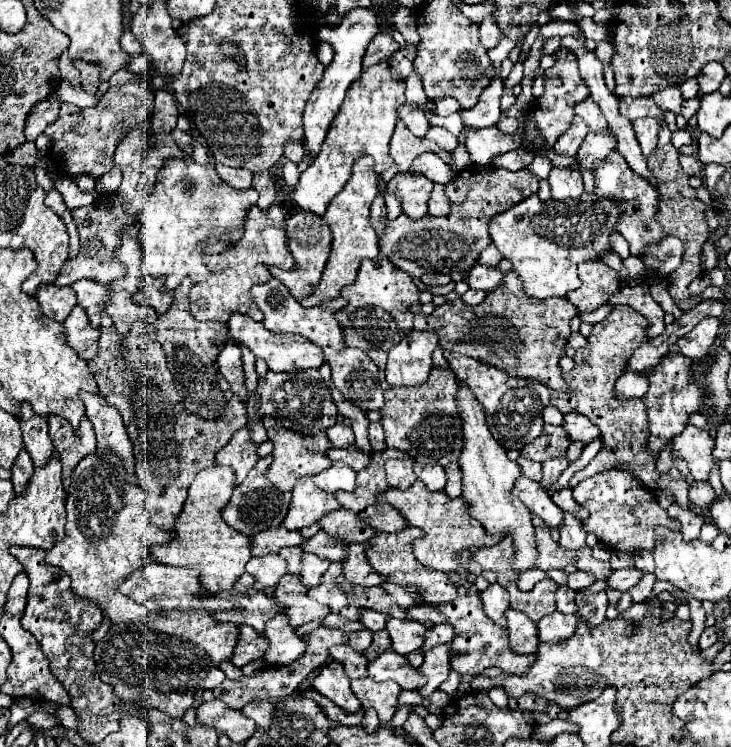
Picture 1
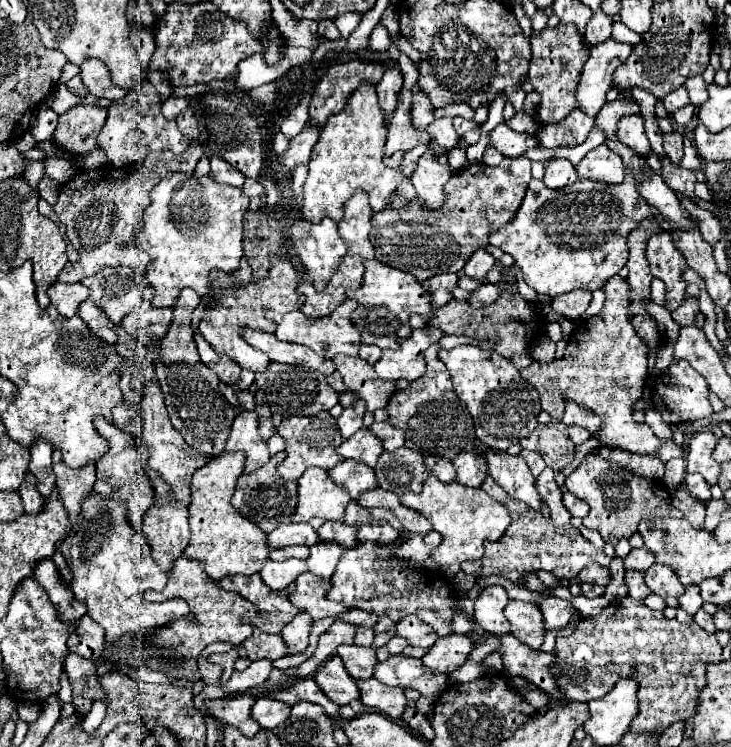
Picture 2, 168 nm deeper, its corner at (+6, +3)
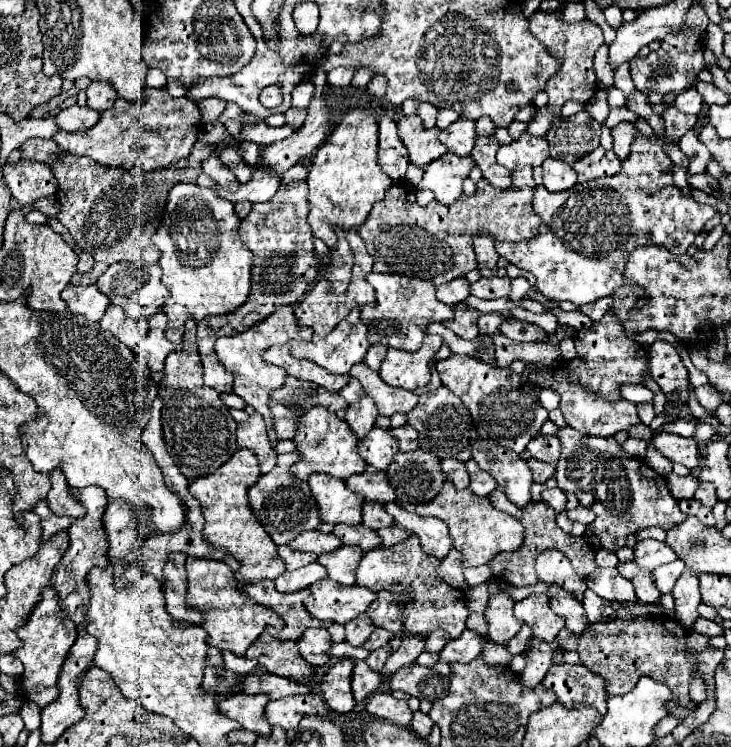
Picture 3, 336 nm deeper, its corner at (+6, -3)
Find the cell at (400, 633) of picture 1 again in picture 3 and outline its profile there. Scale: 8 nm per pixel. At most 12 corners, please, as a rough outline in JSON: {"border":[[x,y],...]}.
{"border":[[443,630],[425,636],[425,652],[439,654],[451,638]]}

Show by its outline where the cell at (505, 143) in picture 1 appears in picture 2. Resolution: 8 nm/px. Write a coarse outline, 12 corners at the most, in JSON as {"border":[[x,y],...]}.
{"border":[[507,124],[491,132],[491,146],[507,158],[537,148],[535,134],[519,134]]}

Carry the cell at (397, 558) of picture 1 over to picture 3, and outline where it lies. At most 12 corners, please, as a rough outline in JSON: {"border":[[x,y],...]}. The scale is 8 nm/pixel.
{"border":[[453,548],[439,560],[437,574],[453,588],[463,588],[461,554]]}

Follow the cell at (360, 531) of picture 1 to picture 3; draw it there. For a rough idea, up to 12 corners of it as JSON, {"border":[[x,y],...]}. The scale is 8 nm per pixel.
{"border":[[381,502],[363,504],[361,526],[379,530],[393,524]]}

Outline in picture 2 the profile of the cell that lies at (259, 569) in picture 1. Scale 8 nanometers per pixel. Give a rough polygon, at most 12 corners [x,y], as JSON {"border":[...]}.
{"border":[[267,560],[259,574],[269,588],[283,590],[307,572],[303,560]]}

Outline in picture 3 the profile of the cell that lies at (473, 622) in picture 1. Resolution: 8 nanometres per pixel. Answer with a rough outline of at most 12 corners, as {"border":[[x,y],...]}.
{"border":[[553,664],[543,686],[565,708],[605,714],[603,680],[581,664]]}

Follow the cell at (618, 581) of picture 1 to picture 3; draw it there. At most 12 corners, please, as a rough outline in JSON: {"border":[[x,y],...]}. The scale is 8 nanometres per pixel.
{"border":[[641,540],[635,564],[655,570],[677,560],[665,542]]}

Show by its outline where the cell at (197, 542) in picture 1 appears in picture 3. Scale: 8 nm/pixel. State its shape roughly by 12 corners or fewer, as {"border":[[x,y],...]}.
{"border":[[237,450],[189,484],[201,502],[203,538],[241,564],[239,584],[285,570],[249,508],[253,452]]}

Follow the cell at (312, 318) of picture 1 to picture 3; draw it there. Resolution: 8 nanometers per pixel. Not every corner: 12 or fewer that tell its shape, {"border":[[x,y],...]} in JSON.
{"border":[[351,310],[317,342],[289,340],[295,358],[347,374],[367,354],[367,326]]}

